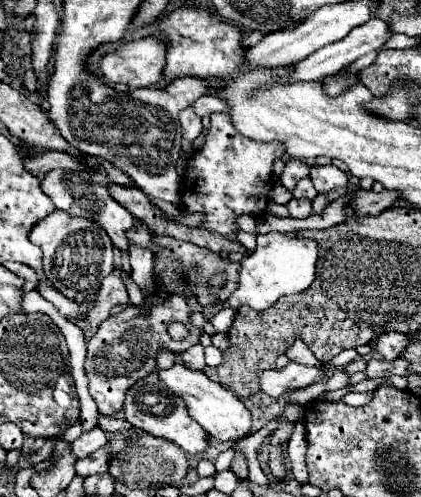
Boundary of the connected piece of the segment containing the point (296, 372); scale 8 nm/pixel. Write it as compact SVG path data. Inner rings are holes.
M289 362L281 370L279 368L263 370L263 374L259 376L259 388L269 398L279 398L289 390L311 386L323 374L325 374L325 368L309 368L309 366Z

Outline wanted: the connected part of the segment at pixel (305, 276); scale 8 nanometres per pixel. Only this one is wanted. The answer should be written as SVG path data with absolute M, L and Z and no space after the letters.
M269 232L257 236L257 248L251 256L241 260L239 288L231 294L227 304L237 310L237 306L251 306L253 310L267 310L281 296L291 296L303 292L315 280L317 264L317 242L291 234Z

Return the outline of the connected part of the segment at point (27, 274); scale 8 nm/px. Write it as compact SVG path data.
M7 262L5 268L11 270L13 274L17 274L17 276L21 276L21 278L27 280L27 284L23 286L25 292L31 292L31 290L37 288L37 274L35 274L33 268L29 268L29 266L25 266L25 264L17 264L17 262Z

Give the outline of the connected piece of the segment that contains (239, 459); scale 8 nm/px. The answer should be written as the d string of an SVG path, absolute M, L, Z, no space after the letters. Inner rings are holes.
M235 450L235 458L233 458L233 462L231 462L231 470L233 470L239 478L247 478L247 476L249 476L247 458L245 458L239 450Z

